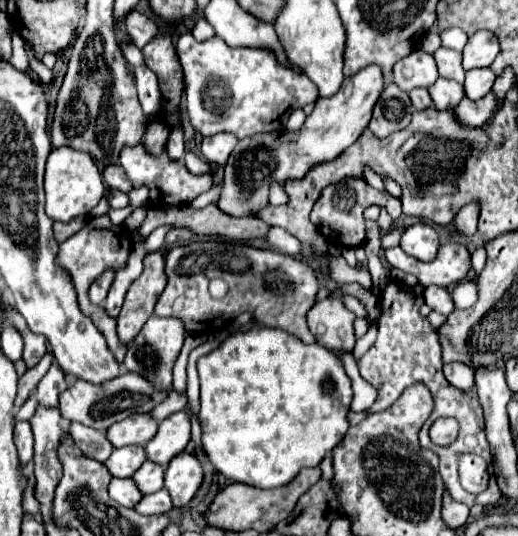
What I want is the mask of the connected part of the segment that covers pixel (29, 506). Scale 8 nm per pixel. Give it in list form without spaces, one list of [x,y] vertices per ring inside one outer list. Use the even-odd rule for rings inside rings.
[[[27,481],[27,487],[25,487],[25,495],[23,495],[23,511],[37,517],[41,513],[41,505],[39,501],[35,499],[35,493],[33,493],[33,487],[35,487],[35,481]]]

